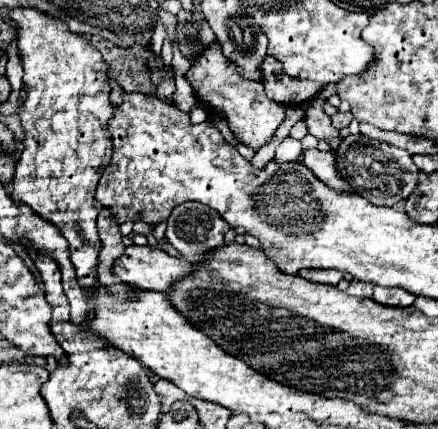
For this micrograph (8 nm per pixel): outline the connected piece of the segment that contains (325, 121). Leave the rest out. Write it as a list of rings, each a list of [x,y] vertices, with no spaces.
[[[317,96],[311,102],[307,102],[307,118],[305,124],[309,128],[309,134],[313,134],[319,140],[327,140],[331,146],[331,152],[335,152],[339,148],[339,144],[343,142],[343,136],[339,134],[337,128],[331,126],[331,118],[323,112],[323,98]]]

